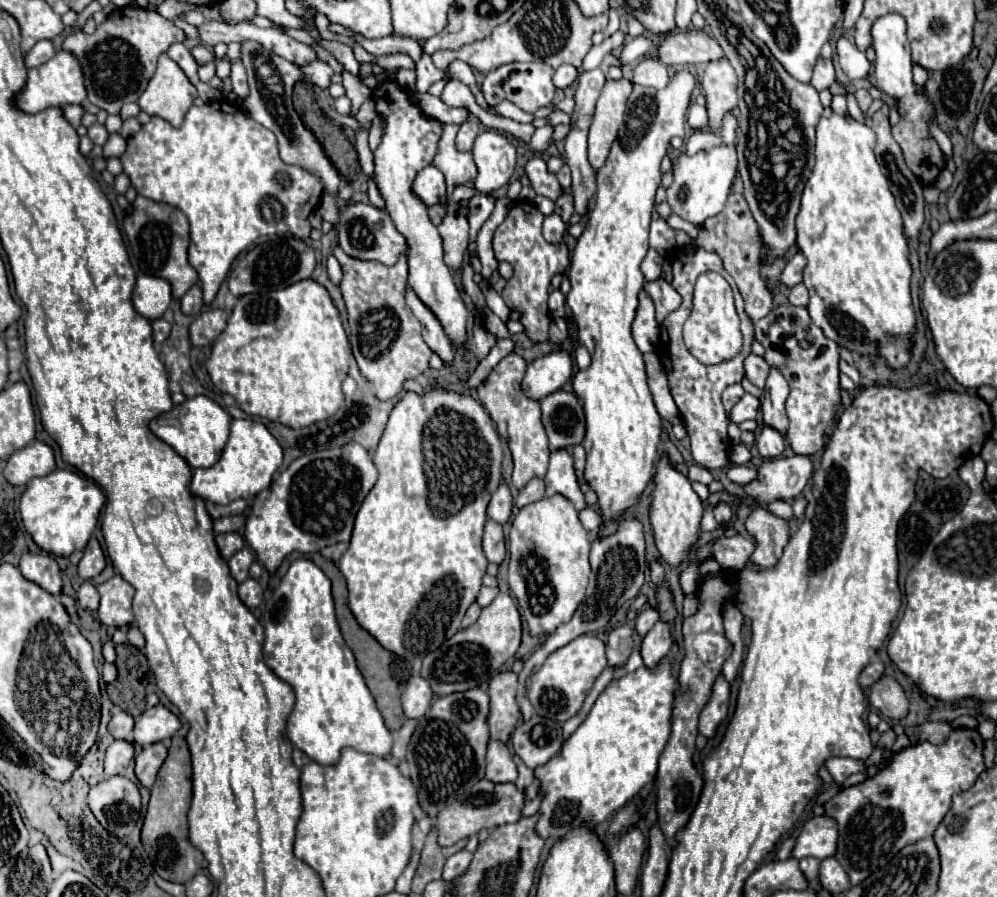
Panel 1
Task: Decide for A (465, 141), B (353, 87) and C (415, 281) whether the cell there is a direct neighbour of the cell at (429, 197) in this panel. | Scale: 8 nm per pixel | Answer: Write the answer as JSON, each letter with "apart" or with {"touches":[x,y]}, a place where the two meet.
{"A":"apart","B":"apart","C":{"touches":[411,186]}}

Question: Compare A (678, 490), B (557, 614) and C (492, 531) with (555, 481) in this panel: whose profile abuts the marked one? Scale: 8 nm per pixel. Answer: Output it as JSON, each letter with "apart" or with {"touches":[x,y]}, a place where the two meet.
{"A":"apart","B":{"touches":[564,498]},"C":"apart"}

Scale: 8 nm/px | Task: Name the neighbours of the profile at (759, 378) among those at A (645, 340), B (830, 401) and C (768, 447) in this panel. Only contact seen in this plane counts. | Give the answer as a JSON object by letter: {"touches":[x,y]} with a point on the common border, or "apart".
{"A":"apart","B":{"touches":[766,361]},"C":"apart"}

